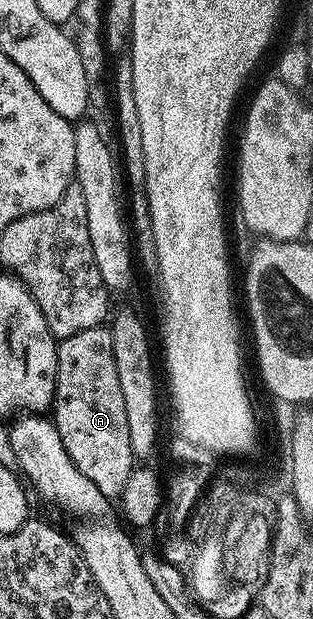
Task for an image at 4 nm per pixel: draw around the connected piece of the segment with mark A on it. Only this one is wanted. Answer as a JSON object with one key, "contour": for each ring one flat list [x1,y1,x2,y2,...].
{"contour":[[109,328,80,331,58,341,52,420,60,431,60,439,64,439,64,451,68,451,72,463,100,487,103,495,121,498,130,473,136,468,136,458,129,439,127,412,116,375]]}

